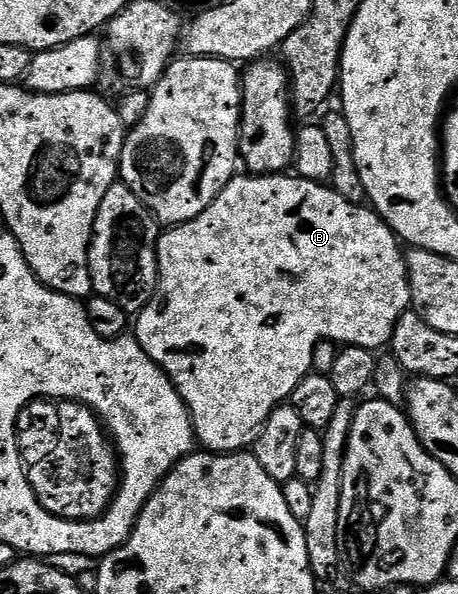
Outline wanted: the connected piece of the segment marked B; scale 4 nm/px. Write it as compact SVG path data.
M241 174L234 175L233 179L230 180L229 185L218 194L215 199L211 202L211 206L207 206L207 210L203 210L203 214L199 214L194 220L189 220L185 224L178 224L170 227L161 236L161 241L156 241L155 247L157 249L157 286L153 290L153 295L150 296L148 302L140 312L136 313L135 320L137 320L137 329L135 329L135 335L137 340L143 346L143 350L149 357L158 364L164 372L169 376L169 381L175 386L175 390L180 394L183 402L187 406L189 411L189 417L193 419L193 435L196 443L200 445L202 449L210 452L240 452L242 450L252 449L253 444L257 440L257 435L261 432L261 427L267 422L269 415L273 413L276 408L284 405L286 401L292 397L295 386L299 386L299 382L304 376L310 375L312 366L312 352L315 350L315 346L321 340L329 340L336 346L348 346L354 344L360 348L367 348L370 350L378 350L390 343L393 338L393 330L397 325L397 319L401 317L405 311L410 307L411 297L409 295L409 279L407 260L403 255L401 256L402 245L399 243L399 238L392 230L390 230L388 224L373 211L372 207L364 206L360 208L357 204L352 204L345 195L342 194L336 187L325 188L324 183L316 180L304 180L301 176L296 174Z

